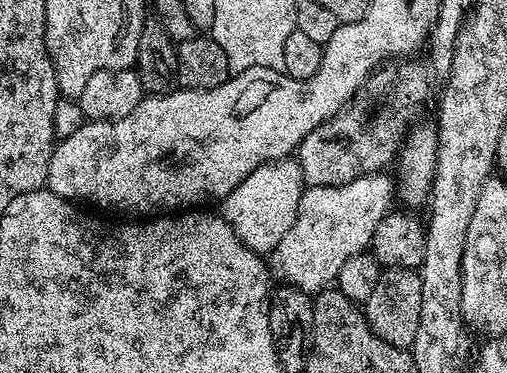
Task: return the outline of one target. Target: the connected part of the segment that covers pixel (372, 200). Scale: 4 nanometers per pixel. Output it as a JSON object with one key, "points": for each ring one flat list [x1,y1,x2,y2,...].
{"points":[[385,172,370,173,366,177,352,179,352,183,336,187,309,186,300,199,296,223,292,223,288,235,284,235,284,239,280,239,274,252,269,254,268,265,273,276,281,284,291,285,311,295,317,295,323,289,331,288,337,282,340,267,344,267,345,261,352,259,352,255,369,250,376,227,380,227,387,213,391,212,390,200,393,202,396,197,396,181,393,176,386,176]]}

